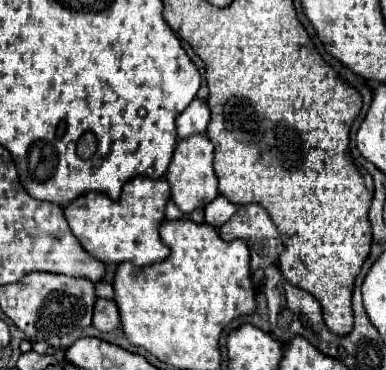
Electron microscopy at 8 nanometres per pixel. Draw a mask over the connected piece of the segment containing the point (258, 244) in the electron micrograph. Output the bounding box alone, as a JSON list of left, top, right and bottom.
[219,204,283,272]

